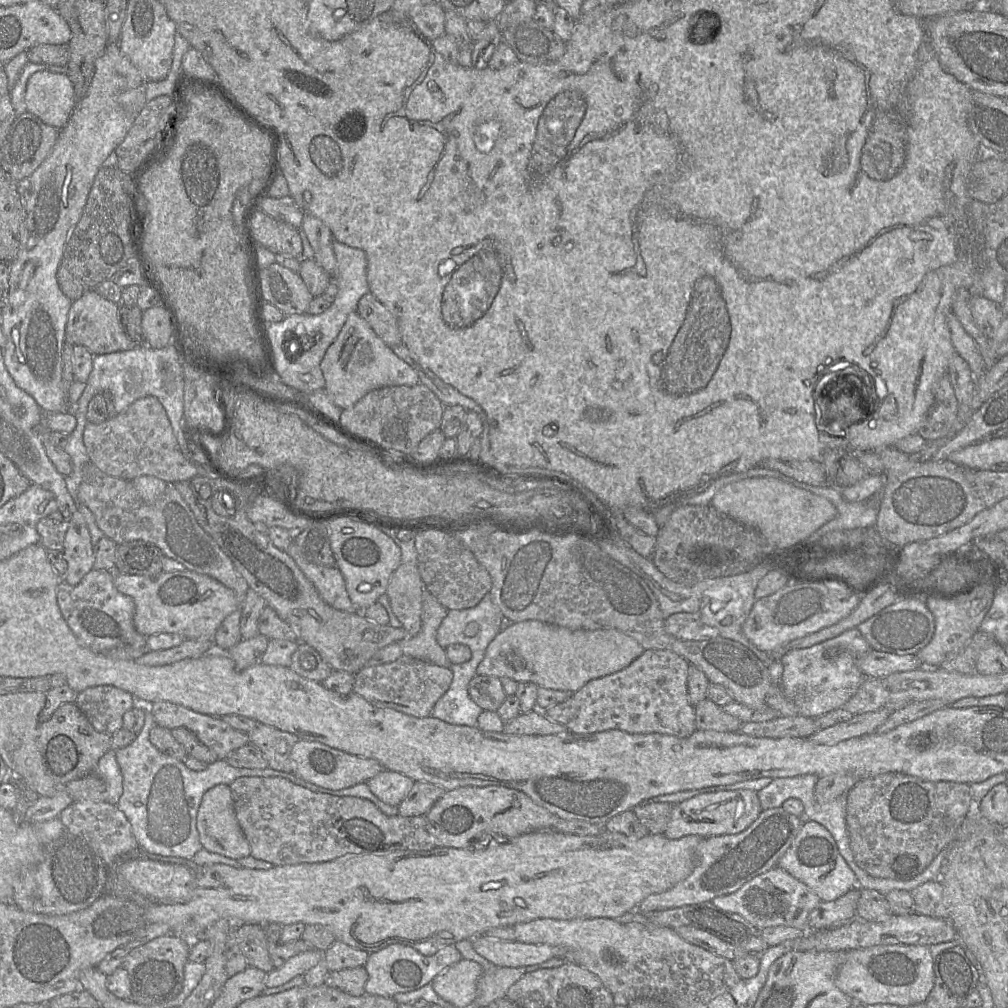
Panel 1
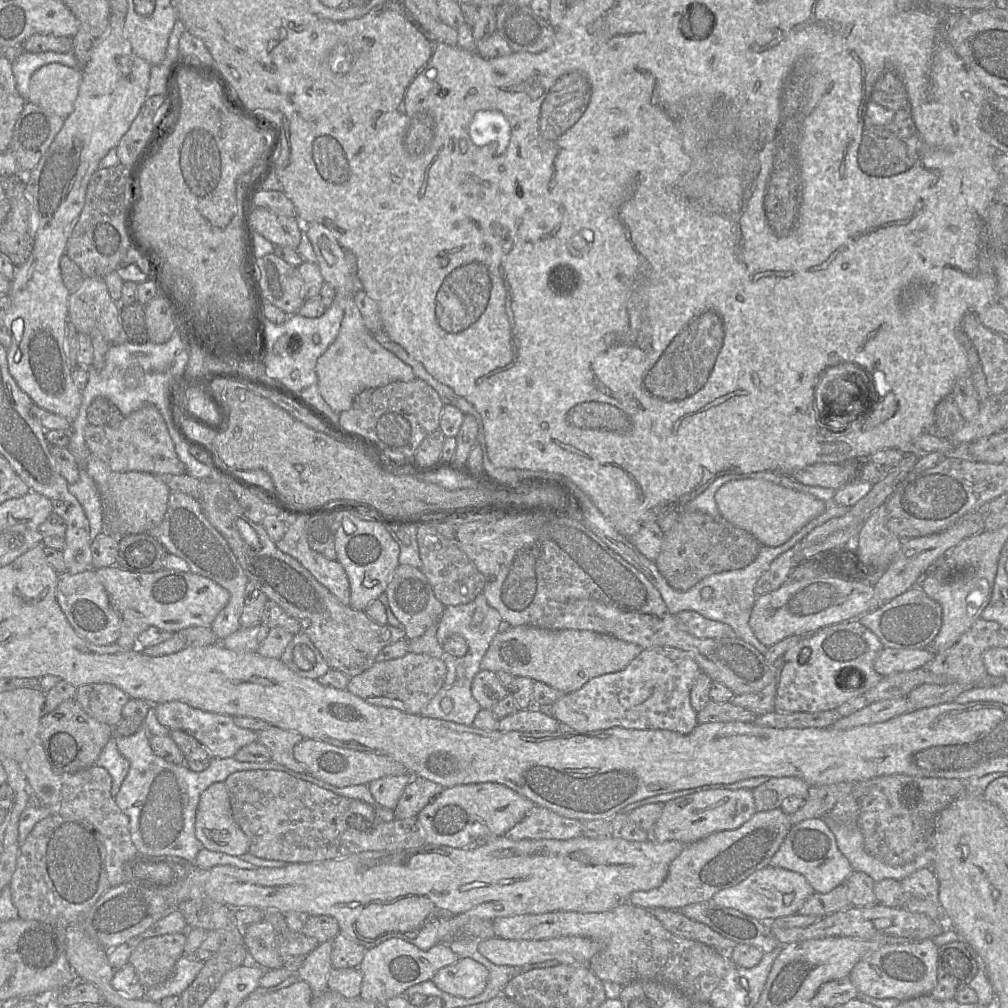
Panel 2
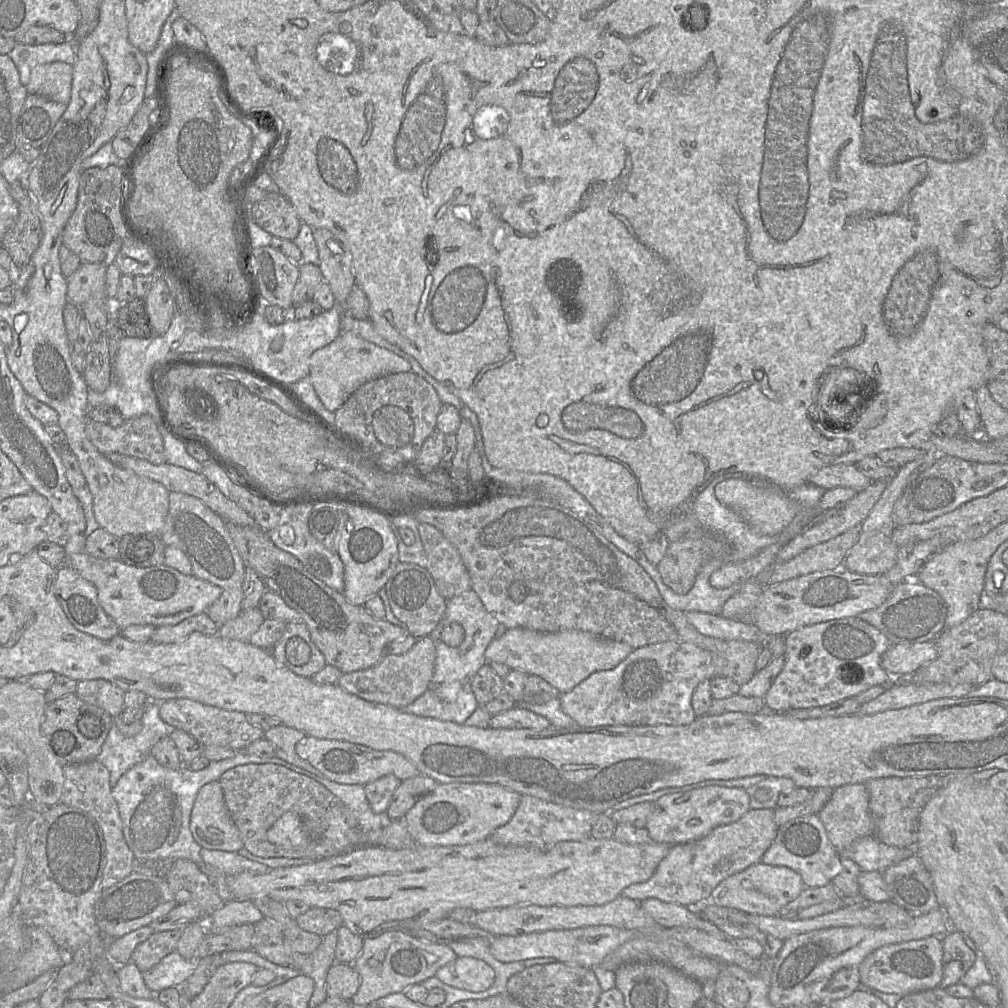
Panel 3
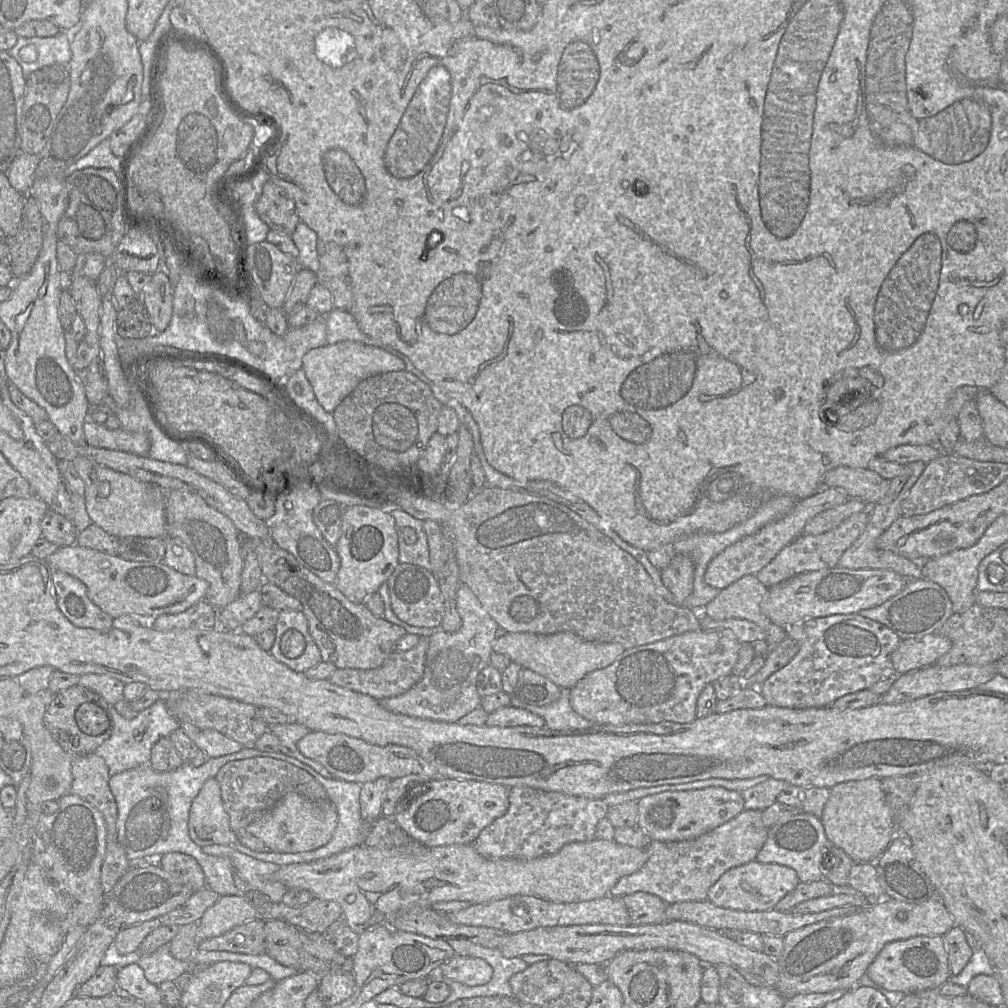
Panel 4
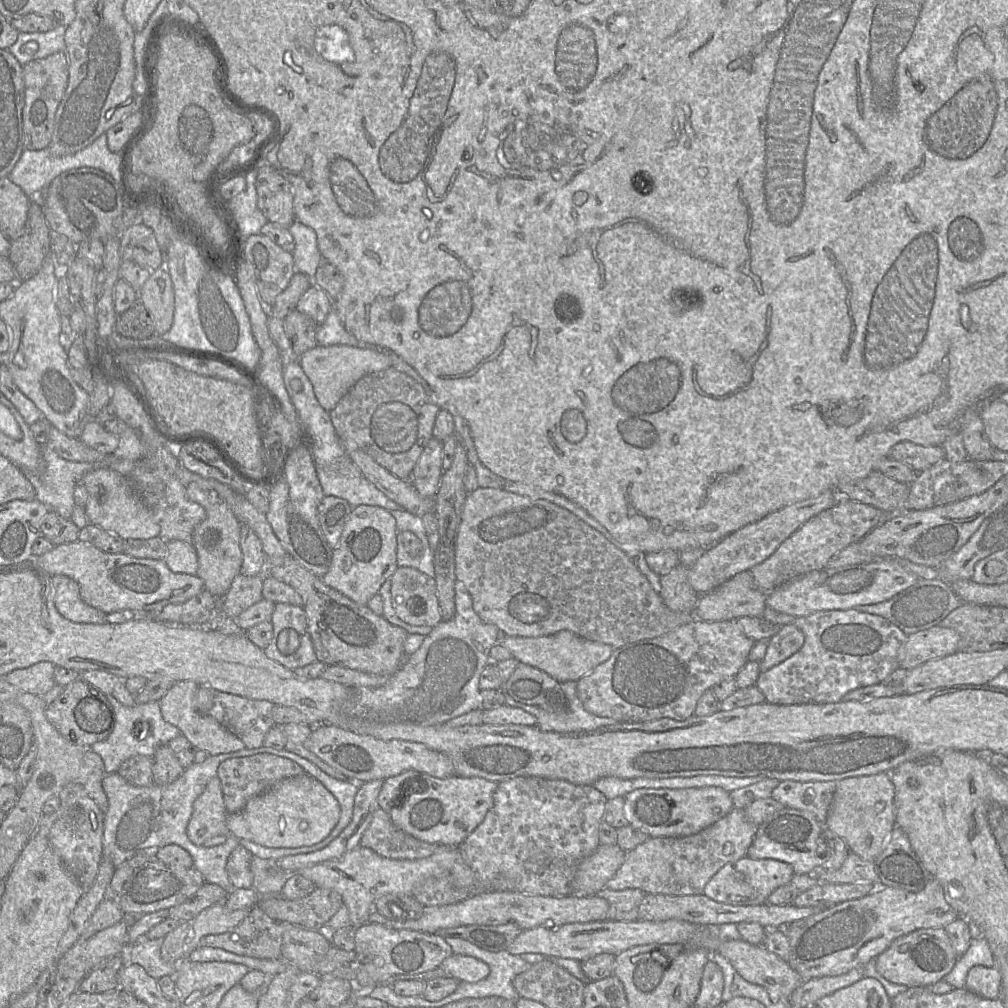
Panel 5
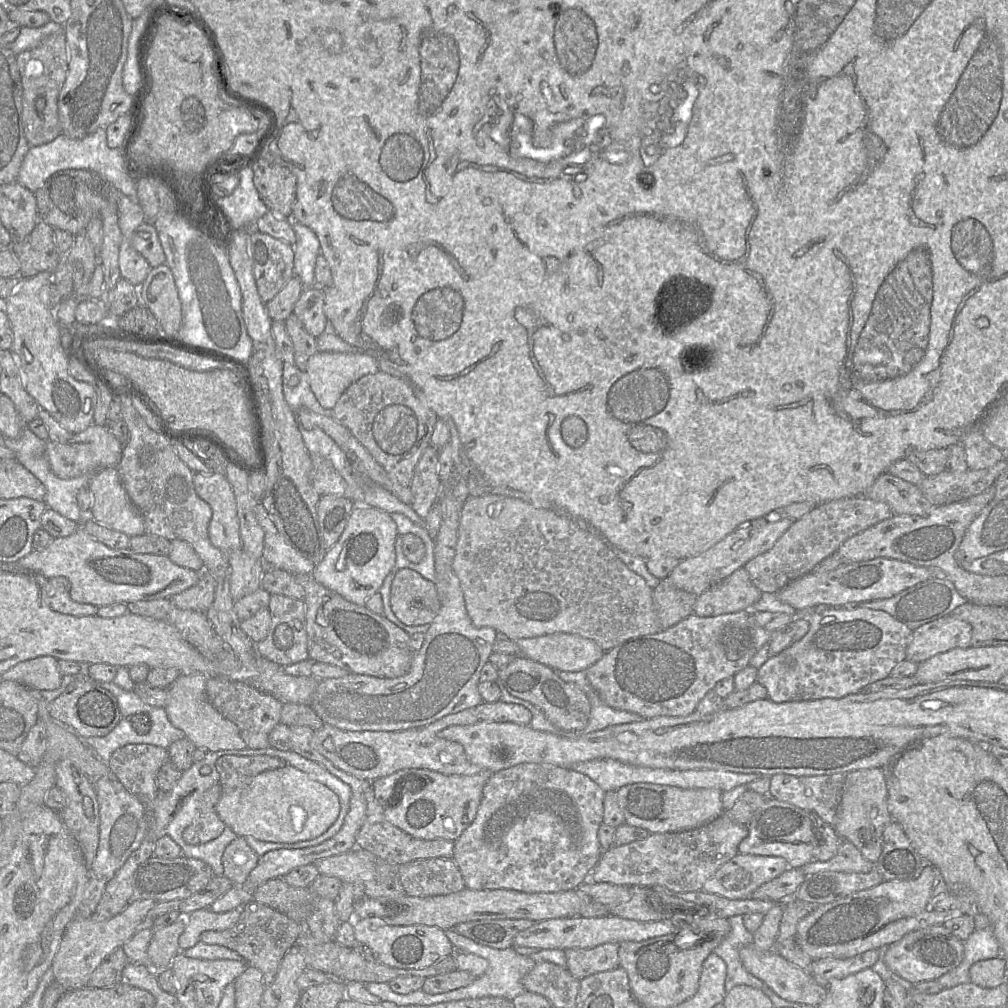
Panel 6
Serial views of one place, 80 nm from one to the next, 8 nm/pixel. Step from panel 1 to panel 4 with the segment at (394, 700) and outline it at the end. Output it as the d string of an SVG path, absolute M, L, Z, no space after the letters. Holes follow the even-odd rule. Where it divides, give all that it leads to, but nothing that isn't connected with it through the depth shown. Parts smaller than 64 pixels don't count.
M422 636L414 648L404 652L393 651L387 660L377 668L337 668L328 680L338 686L369 695L376 700L401 695L421 680L425 669L428 645L428 637Z

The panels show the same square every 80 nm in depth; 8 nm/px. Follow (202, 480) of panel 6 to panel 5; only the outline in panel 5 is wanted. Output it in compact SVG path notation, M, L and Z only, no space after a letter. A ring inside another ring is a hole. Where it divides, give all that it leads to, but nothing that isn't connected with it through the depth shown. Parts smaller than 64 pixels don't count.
M196 484L186 487L187 497L201 505L206 511L206 518L196 525L192 533L192 546L198 558L197 576L204 581L204 586L215 598L223 598L234 578L241 573L242 551L240 548L240 523L213 490L203 490Z

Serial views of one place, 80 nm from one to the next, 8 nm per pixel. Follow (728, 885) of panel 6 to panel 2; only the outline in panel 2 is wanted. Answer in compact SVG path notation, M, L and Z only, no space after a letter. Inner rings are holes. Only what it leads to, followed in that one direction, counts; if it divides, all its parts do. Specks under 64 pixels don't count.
M767 866L748 876L739 884L717 892L712 900L719 906L733 908L761 922L797 914L803 903L815 892L806 878L791 870Z

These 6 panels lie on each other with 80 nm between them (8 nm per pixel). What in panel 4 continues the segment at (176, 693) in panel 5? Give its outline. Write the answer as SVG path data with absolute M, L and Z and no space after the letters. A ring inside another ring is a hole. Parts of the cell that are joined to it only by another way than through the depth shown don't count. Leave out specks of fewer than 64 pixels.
M180 722L180 728L211 758L236 753L243 748L239 742L214 729L200 729L187 722Z

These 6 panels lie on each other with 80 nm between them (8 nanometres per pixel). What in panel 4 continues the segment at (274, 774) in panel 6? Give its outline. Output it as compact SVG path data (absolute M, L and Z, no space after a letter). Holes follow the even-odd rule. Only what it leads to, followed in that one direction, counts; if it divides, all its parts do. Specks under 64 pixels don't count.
M290 792L282 797L269 811L248 825L247 831L261 839L274 852L299 853L315 850L327 844L338 825L338 811L327 798L311 800Z

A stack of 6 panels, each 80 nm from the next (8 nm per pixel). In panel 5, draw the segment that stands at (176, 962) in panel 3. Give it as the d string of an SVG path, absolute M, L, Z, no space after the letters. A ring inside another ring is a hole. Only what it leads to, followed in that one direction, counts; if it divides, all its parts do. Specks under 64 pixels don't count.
M146 935L137 942L127 945L126 960L139 964L148 975L158 980L163 976L174 976L177 964L171 964L161 958L163 939L148 939Z

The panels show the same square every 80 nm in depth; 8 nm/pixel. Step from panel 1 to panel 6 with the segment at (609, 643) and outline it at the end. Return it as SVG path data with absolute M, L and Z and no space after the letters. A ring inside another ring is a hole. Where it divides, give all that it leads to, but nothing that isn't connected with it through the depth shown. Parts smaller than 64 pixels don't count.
M569 633L521 638L515 642L519 653L528 659L568 672L587 670L605 653L593 640Z

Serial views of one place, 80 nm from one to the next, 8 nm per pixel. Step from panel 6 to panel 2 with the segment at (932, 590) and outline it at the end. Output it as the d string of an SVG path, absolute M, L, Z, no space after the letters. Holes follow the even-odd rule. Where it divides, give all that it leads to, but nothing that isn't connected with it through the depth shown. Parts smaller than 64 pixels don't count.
M913 586L886 604L861 615L858 620L879 638L885 648L929 648L941 628L942 607L919 586Z

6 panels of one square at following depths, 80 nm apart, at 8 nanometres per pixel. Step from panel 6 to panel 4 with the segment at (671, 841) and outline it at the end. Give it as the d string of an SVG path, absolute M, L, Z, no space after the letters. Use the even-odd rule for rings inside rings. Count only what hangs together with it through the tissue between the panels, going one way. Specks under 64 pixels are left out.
M743 810L726 823L696 838L663 842L652 841L647 847L648 859L636 872L621 877L612 887L613 897L635 892L658 896L667 905L682 901L707 899L709 888L729 869L756 860L768 834L760 810Z

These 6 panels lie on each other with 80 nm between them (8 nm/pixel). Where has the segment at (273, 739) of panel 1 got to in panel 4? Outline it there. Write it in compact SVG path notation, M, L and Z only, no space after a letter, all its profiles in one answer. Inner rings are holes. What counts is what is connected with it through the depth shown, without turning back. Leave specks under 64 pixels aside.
M289 722L270 726L268 730L279 739L280 752L307 764L324 777L335 778L322 764L300 752L298 743L310 732L306 726L296 722Z

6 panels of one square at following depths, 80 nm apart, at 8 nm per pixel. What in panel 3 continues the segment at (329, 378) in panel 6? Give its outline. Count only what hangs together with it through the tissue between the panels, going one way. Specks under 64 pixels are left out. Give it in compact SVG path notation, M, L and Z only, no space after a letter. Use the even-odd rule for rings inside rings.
M351 331L340 332L334 341L314 351L309 358L310 381L325 408L333 413L365 382L389 374L411 371L407 360Z

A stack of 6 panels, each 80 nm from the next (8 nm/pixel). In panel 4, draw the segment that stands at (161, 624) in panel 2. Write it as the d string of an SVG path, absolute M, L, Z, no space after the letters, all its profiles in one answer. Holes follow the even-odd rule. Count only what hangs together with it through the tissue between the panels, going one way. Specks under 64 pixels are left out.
M77 544L59 547L43 559L53 571L62 571L82 581L89 599L113 619L132 615L150 623L164 614L179 614L205 598L209 584L196 575L182 574L162 562L134 562L120 556L84 548Z

